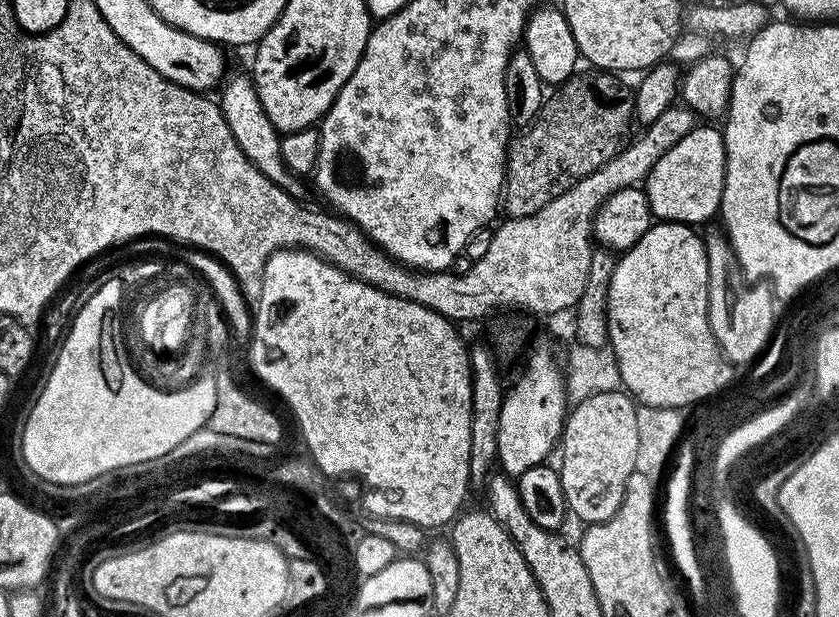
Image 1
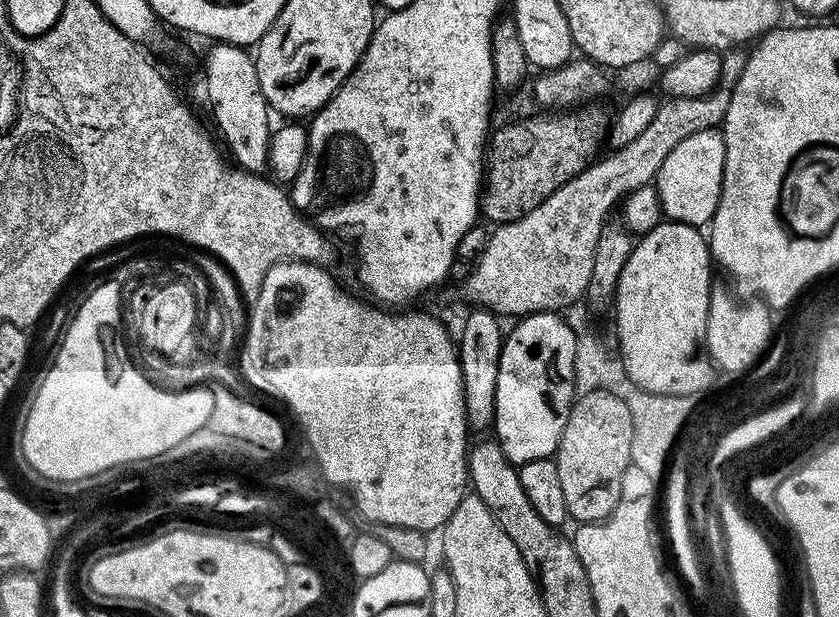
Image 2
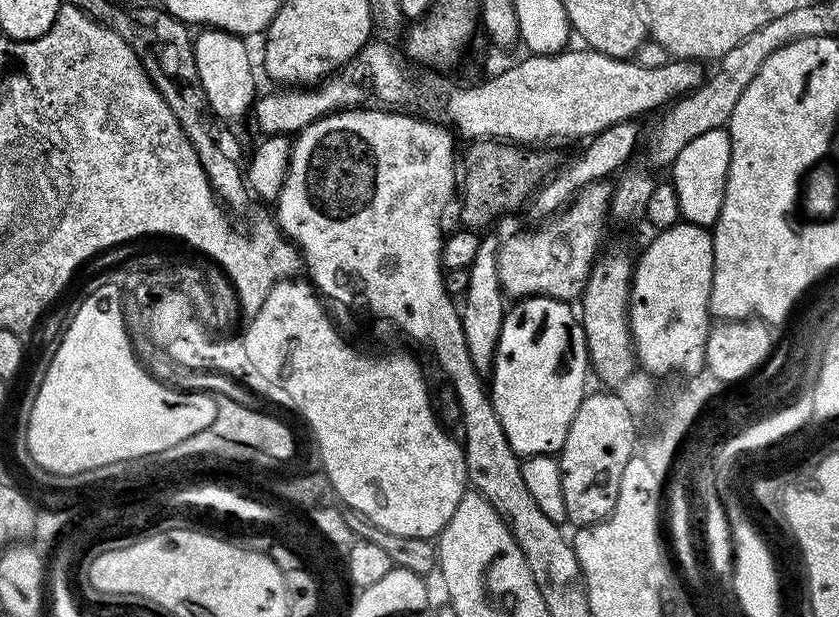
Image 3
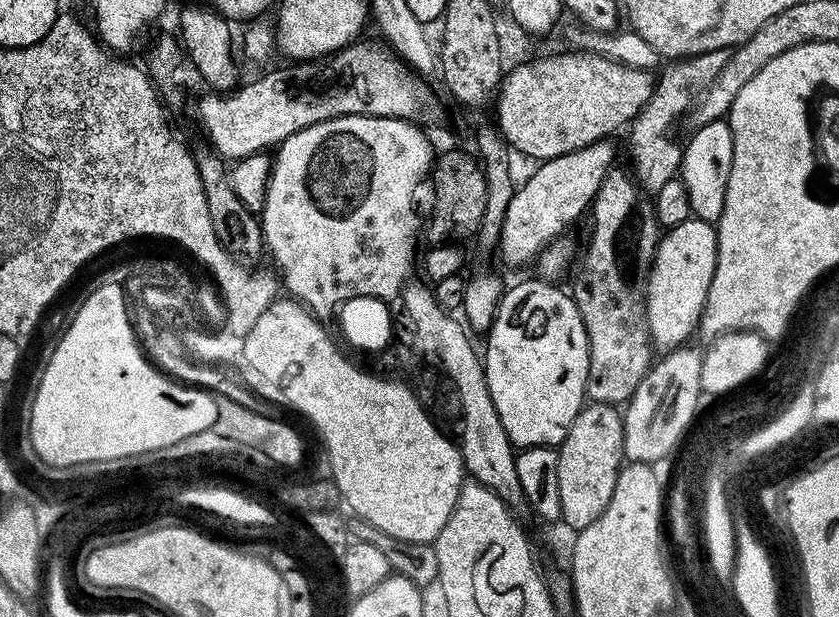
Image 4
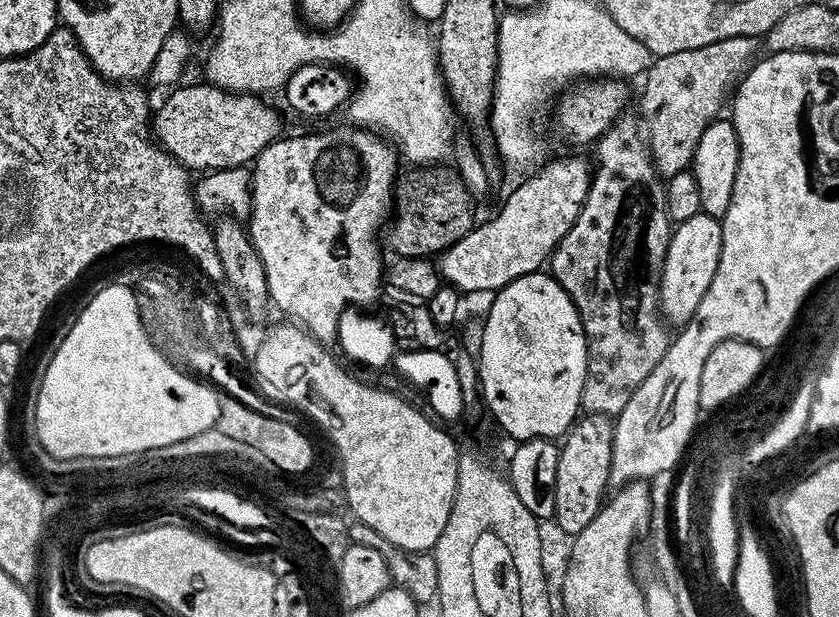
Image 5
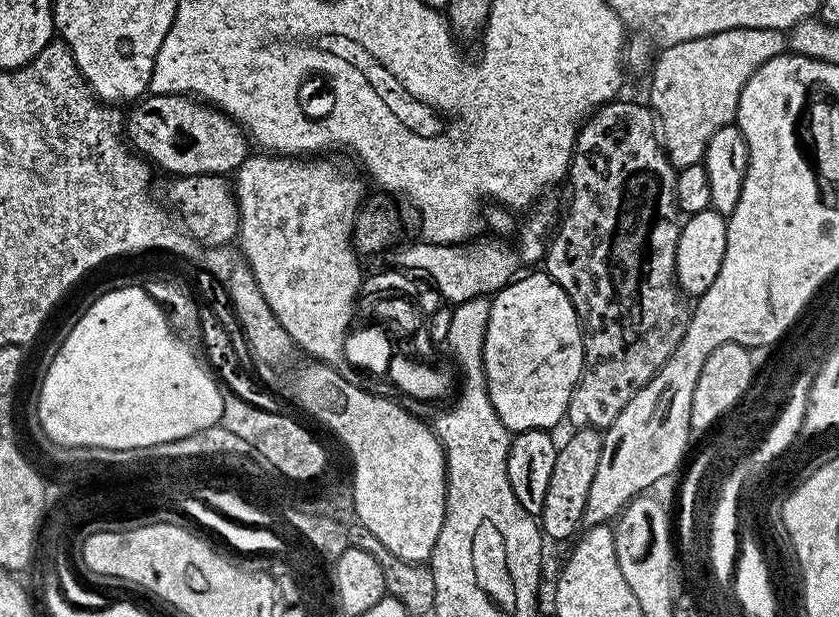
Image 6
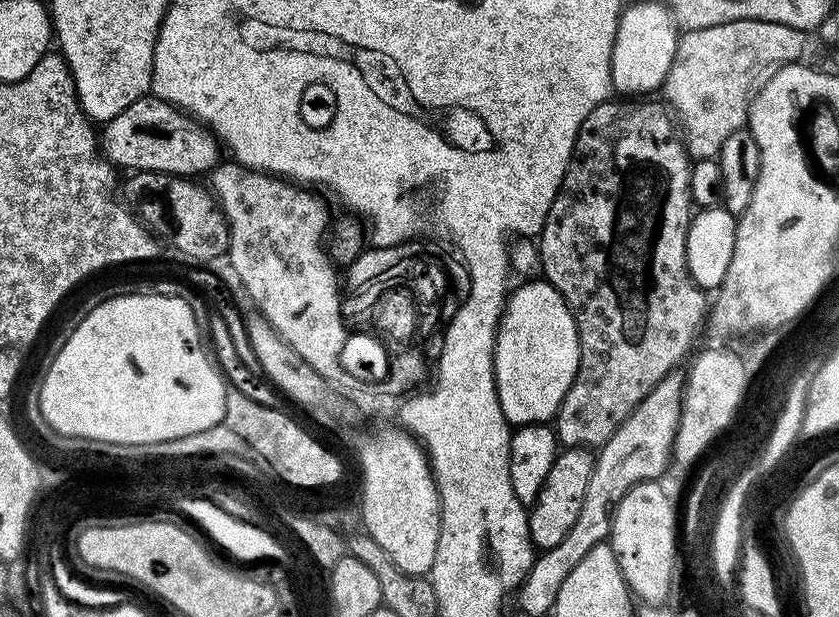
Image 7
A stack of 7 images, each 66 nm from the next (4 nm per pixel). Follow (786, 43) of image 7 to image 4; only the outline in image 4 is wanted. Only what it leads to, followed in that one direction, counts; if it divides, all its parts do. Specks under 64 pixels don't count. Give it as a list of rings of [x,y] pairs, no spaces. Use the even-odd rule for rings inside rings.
[[[714,50],[706,54],[690,56],[683,60],[674,60],[665,63],[664,73],[657,75],[654,87],[646,106],[640,111],[630,125],[632,137],[628,140],[628,152],[632,155],[631,175],[645,193],[655,194],[666,186],[666,182],[677,179],[680,170],[680,157],[682,155],[681,141],[676,141],[668,131],[689,115],[693,104],[699,100],[700,95],[714,82],[726,66],[729,53],[725,50]]]

